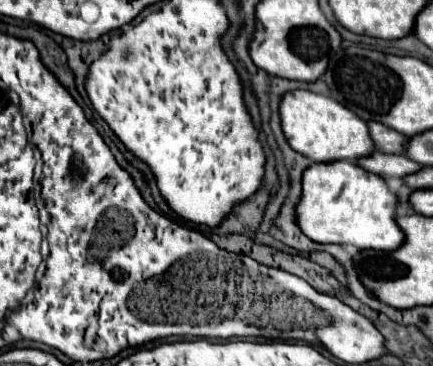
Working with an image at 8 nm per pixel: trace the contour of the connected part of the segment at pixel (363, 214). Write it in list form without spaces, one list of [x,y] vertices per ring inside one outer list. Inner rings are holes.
[[[337,161],[333,165],[313,163],[303,173],[303,197],[297,207],[297,223],[317,243],[389,251],[401,247],[405,241],[405,233],[397,225],[397,207],[397,195],[387,187],[385,179],[367,173],[361,165],[353,161]]]

